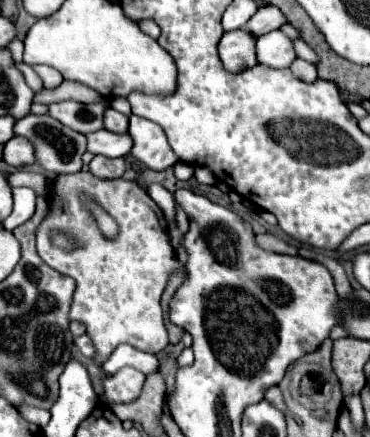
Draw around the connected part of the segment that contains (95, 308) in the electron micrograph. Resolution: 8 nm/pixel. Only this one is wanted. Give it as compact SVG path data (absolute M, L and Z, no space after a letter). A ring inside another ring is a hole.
M90 171L58 175L54 197L50 197L50 215L36 231L38 255L62 275L72 277L78 287L70 309L70 319L82 321L94 341L98 355L94 361L103 364L114 345L130 343L141 351L158 354L169 344L162 323L160 297L168 277L178 269L178 259L170 247L168 221L150 195L136 181L98 179ZM82 195L94 199L120 225L116 239L106 239ZM52 233L66 233L74 239L74 249L60 249L52 243Z

